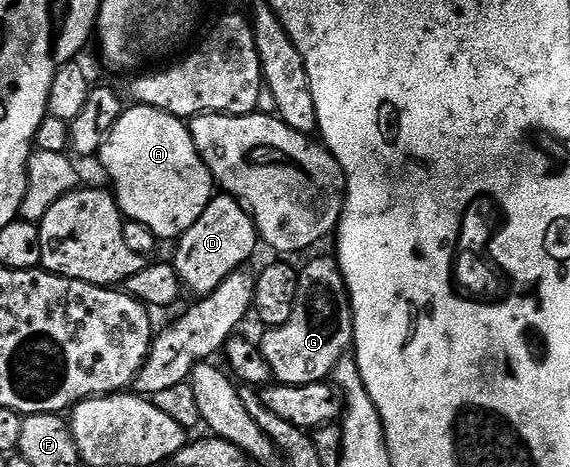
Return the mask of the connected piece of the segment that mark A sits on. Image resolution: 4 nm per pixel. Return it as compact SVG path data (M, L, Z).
M129 106L124 109L115 122L111 134L103 142L99 153L99 161L109 175L112 191L117 198L117 205L128 219L143 222L147 230L157 235L158 241L176 241L195 222L199 222L199 214L207 210L207 206L215 195L215 181L203 158L197 153L195 142L189 133L188 123L180 116L173 116L158 108Z

